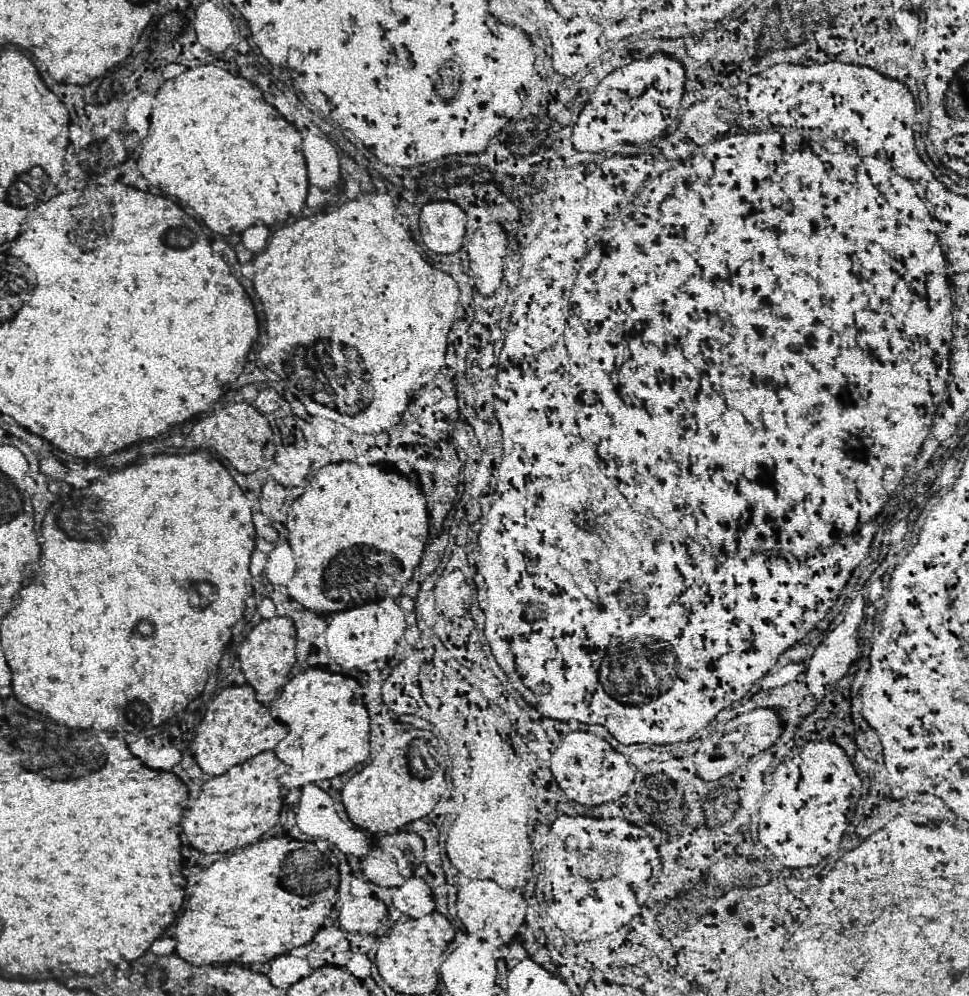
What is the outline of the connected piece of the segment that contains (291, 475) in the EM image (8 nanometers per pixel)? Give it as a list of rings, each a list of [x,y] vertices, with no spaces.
[[[285,445],[281,447],[273,459],[271,459],[271,467],[269,473],[271,477],[283,487],[283,489],[291,489],[297,487],[305,475],[309,471],[309,461],[307,455],[301,447],[293,447],[293,445]]]

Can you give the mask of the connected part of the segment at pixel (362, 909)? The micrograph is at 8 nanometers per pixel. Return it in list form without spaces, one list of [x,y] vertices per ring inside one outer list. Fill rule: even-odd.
[[[375,897],[351,899],[341,905],[337,913],[337,923],[345,933],[373,933],[381,919],[385,917],[383,903]]]

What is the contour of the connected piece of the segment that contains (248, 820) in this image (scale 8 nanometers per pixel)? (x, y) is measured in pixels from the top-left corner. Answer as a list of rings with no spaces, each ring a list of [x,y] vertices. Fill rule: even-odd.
[[[267,751],[247,763],[235,765],[229,773],[209,779],[195,805],[183,817],[183,833],[189,845],[201,853],[229,853],[259,839],[277,819],[281,809],[281,771],[275,753]]]

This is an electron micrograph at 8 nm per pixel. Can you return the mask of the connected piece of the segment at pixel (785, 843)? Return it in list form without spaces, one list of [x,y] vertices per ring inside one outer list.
[[[813,741],[797,755],[781,761],[771,775],[771,791],[759,809],[759,843],[767,847],[783,867],[815,867],[829,857],[845,833],[851,791],[863,783],[851,757],[835,743]]]

